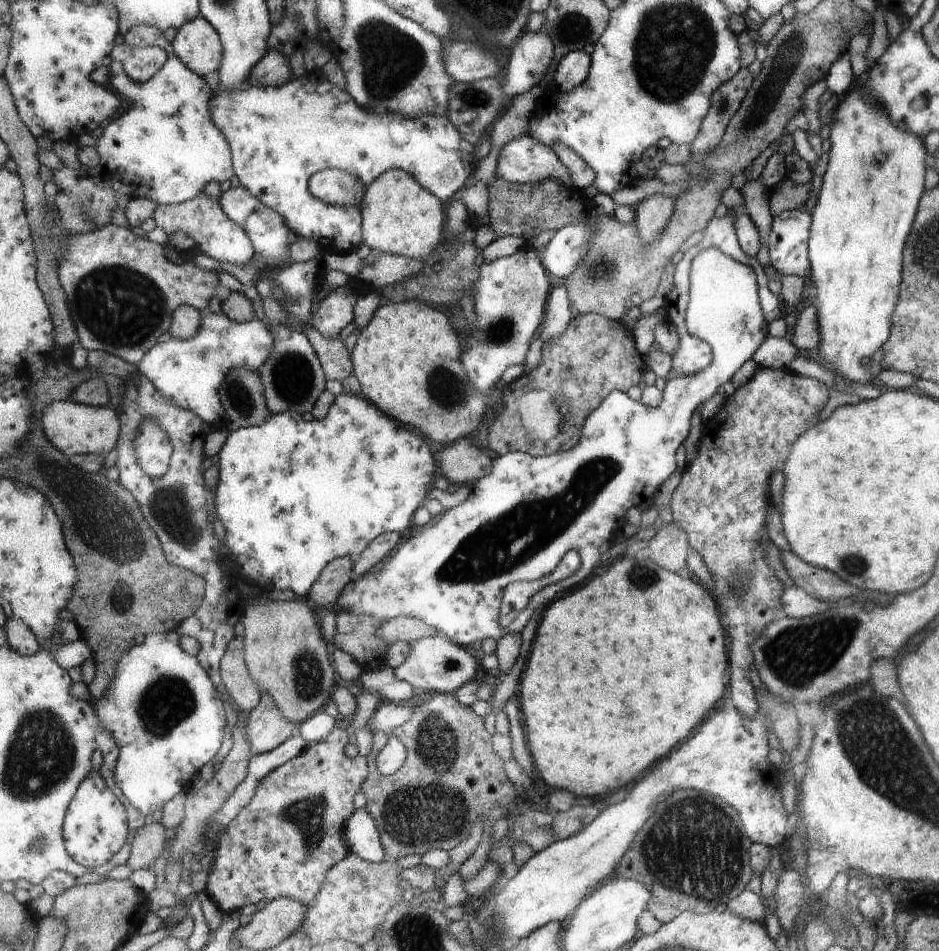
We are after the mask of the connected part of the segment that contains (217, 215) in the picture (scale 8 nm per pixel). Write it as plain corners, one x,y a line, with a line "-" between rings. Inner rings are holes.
201,193
197,198
176,205
159,205
154,211
153,218
167,236
171,232
182,230
195,242
194,252
198,251
218,261
227,261
234,265
249,262
256,250
252,238
239,223
231,220
223,210
220,201

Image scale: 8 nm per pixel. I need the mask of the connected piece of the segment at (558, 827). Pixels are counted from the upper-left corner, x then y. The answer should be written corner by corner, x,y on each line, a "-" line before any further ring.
575,805
571,810
555,813
553,831
558,840
570,839
585,830
602,812
595,805

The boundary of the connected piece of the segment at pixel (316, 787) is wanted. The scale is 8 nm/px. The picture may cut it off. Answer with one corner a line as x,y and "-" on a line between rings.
334,728
334,731
329,735
327,740
321,742
309,743
305,752
286,762
283,766
277,768
273,772
270,772
262,781
259,781
252,801
239,813
239,816
235,820
231,821
229,826
226,826
223,831
220,832
217,838
217,844
215,844
215,866
210,872
209,882
207,883
207,892
209,896
219,905
219,908
225,912
240,911
243,906
247,904
261,904
263,900
266,902
274,901
281,897
289,897
299,899
302,903
305,903
309,908
317,906
318,894
323,888
323,883
326,881
327,873
344,858
347,858
351,850
346,845
344,835
346,834
346,822
355,814
355,796
357,792
362,792
362,786
366,782
367,777
370,776
370,768
368,766
368,760
366,757
357,755
356,757
349,758
345,754
345,748
349,744
349,734
343,728

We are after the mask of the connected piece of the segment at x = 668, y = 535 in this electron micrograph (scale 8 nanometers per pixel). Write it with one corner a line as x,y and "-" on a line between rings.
675,522
657,530
654,538
649,540
650,557
663,568
671,572
681,572
687,568
687,556
691,545
687,533

